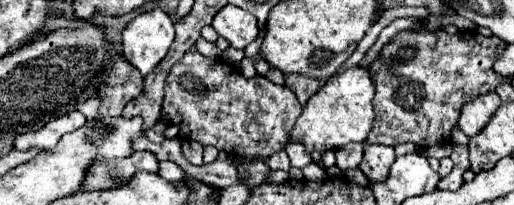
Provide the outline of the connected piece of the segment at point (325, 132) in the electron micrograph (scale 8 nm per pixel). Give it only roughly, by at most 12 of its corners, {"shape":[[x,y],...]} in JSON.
{"shape":[[368,68],[332,76],[290,142],[308,152],[364,142],[374,118]]}

